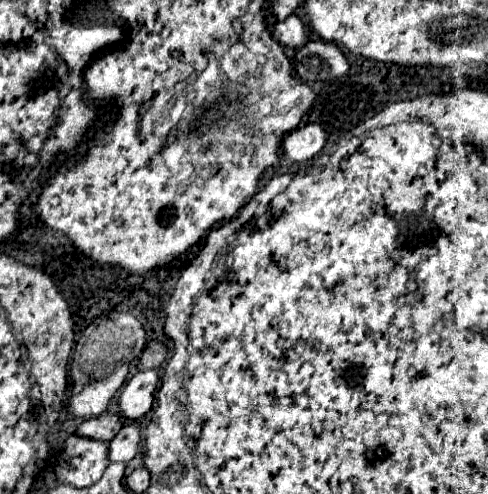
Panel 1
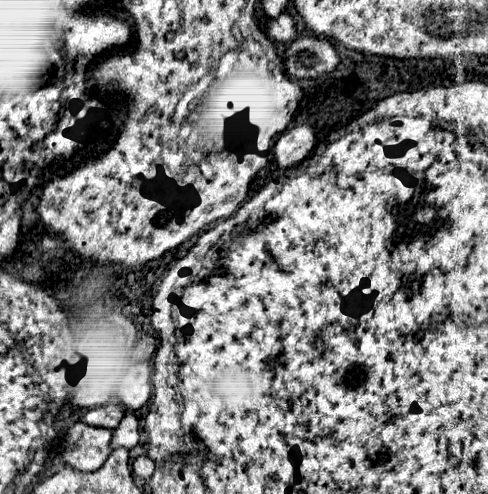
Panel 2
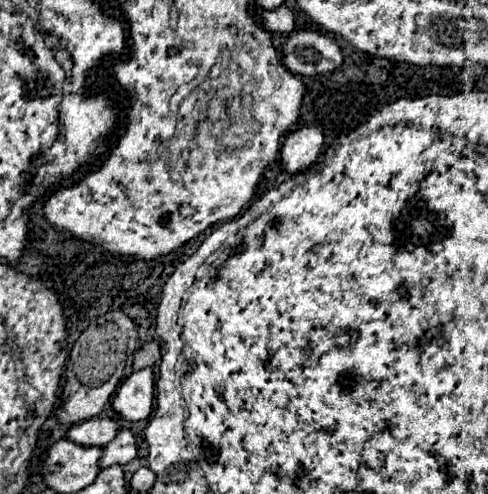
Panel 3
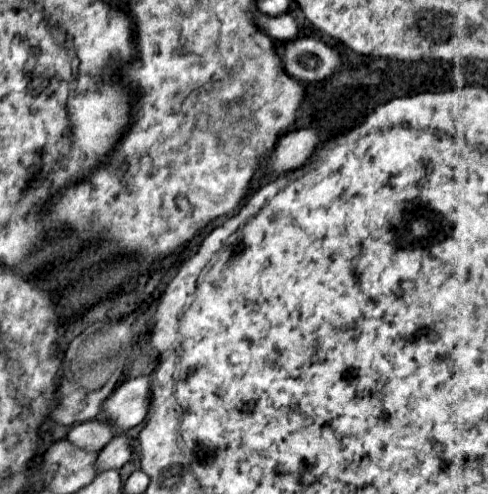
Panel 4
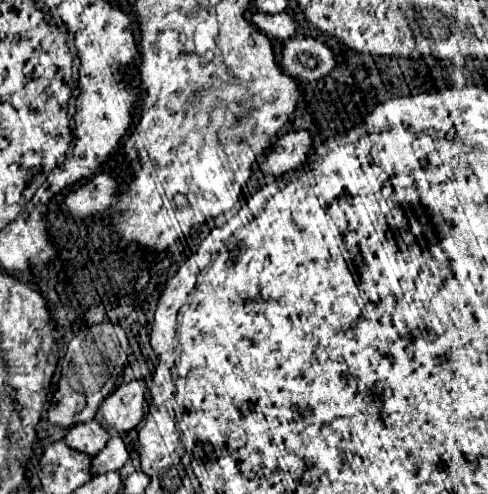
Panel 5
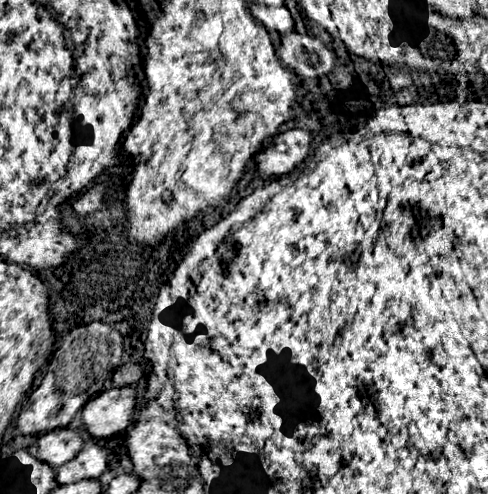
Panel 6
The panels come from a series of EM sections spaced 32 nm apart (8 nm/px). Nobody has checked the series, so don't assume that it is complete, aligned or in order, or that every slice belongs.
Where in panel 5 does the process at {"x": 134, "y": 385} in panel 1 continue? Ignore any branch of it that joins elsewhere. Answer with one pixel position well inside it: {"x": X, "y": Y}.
{"x": 123, "y": 410}

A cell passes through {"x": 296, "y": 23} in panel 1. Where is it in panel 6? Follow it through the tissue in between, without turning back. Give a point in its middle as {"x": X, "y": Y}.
{"x": 279, "y": 19}

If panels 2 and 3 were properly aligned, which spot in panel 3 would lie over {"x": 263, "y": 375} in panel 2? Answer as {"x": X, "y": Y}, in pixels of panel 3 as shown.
{"x": 260, "y": 377}

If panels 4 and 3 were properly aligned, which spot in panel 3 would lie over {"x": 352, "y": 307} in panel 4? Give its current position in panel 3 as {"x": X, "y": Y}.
{"x": 348, "y": 311}

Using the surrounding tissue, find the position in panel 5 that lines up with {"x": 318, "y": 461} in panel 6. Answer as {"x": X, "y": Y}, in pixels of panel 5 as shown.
{"x": 313, "y": 454}

